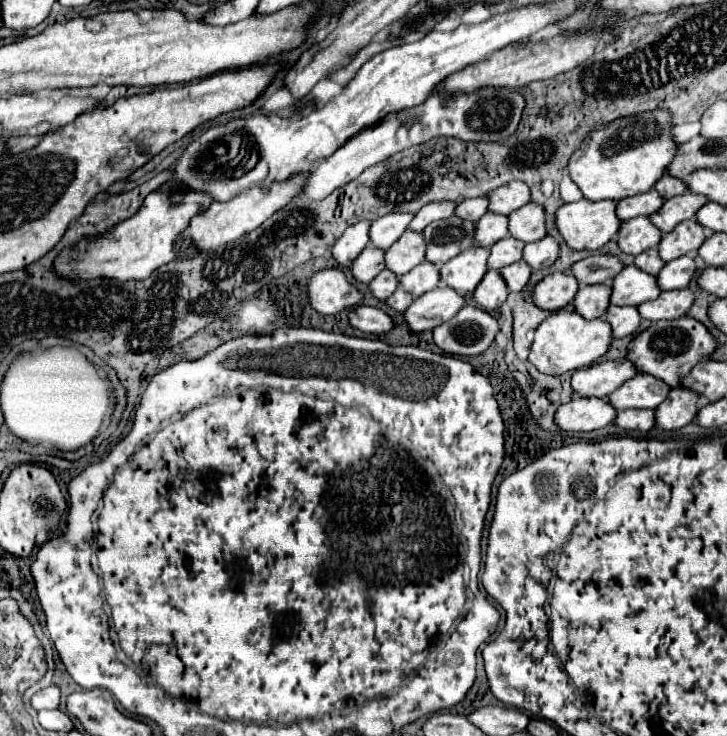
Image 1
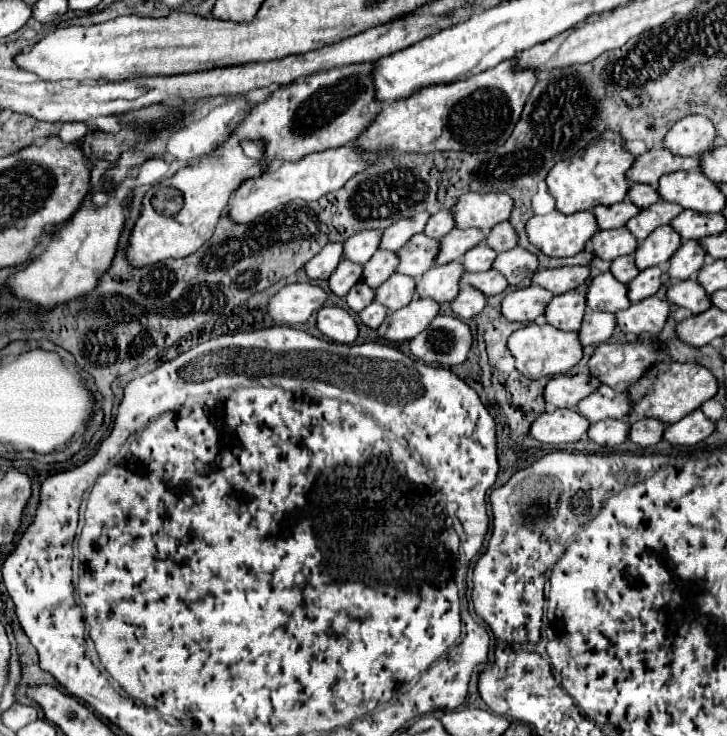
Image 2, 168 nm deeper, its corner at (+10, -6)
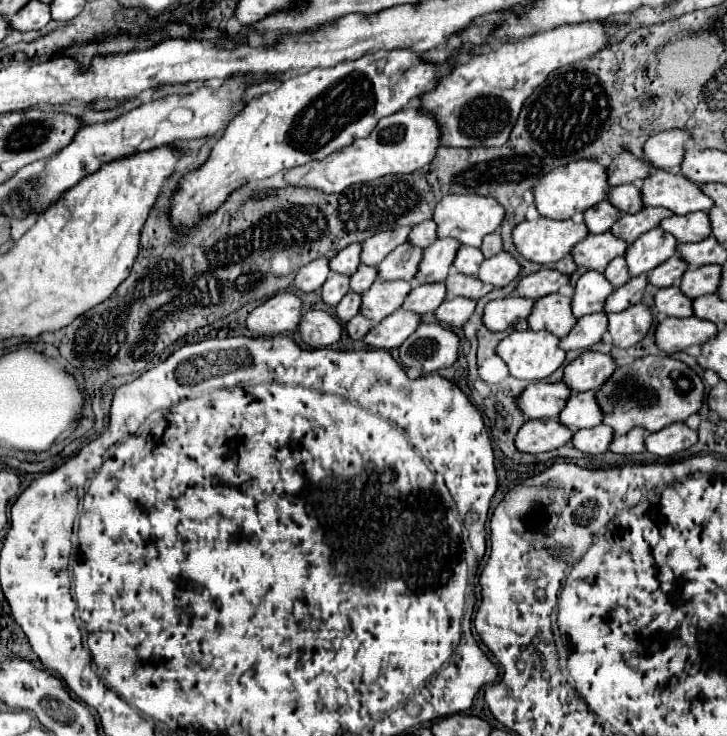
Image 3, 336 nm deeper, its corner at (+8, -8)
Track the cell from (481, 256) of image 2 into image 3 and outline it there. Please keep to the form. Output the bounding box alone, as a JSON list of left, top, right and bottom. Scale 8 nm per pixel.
[454,245,484,275]

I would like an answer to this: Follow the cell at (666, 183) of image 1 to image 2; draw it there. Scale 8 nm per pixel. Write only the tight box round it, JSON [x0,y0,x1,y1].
[628,185,660,209]

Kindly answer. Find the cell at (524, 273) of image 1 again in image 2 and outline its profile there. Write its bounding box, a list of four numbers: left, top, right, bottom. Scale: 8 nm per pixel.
[460,269,508,297]

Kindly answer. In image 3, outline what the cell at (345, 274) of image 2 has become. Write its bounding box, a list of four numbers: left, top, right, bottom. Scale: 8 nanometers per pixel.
[322,273,350,305]

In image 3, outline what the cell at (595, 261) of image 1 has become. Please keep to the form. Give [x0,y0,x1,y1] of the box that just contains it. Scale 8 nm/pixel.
[518,269,570,299]

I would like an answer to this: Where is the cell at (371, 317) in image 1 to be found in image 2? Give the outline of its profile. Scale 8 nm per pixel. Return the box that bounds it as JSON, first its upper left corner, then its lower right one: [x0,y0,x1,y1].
[316,307,358,343]

